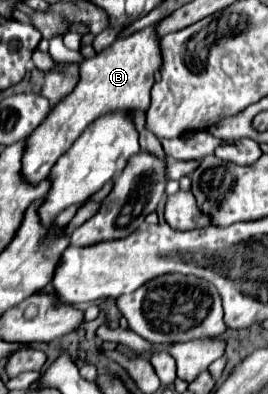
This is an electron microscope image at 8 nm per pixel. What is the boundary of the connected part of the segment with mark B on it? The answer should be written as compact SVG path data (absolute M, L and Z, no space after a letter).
M145 27L125 39L117 39L113 45L103 49L91 59L79 65L79 81L75 89L65 95L49 113L49 117L33 131L25 143L23 151L23 179L31 185L41 183L57 159L71 149L71 145L81 137L81 133L99 117L115 113L121 109L141 109L149 107L149 93L155 83L155 71L161 67L159 37L153 27Z

